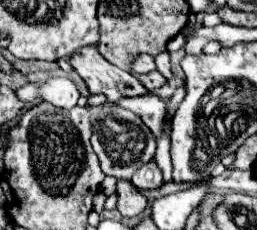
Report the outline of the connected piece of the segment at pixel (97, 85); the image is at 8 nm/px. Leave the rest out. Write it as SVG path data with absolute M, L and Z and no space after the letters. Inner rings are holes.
M88 45L74 51L68 61L76 69L76 73L86 81L90 93L104 93L108 101L146 93L144 85L134 75L108 63L100 55L98 45Z

